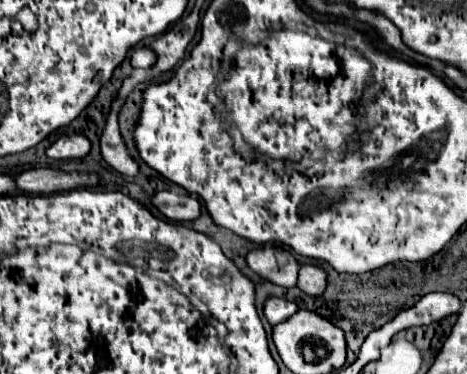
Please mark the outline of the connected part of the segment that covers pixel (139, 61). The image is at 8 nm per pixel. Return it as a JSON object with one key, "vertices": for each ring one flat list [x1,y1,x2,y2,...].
{"vertices":[[139,48,139,50,135,50,133,52,133,56,131,56,131,64,133,64,133,68,149,68,149,66,153,66,155,64,155,54,149,50,149,48]]}

